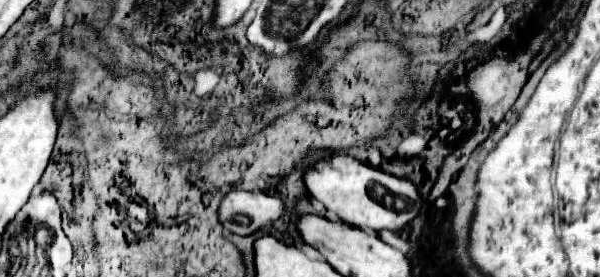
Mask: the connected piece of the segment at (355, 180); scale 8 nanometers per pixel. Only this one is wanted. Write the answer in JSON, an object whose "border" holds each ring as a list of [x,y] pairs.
{"border":[[[335,156],[327,162],[317,162],[315,168],[305,174],[305,186],[313,198],[317,198],[329,212],[337,214],[345,224],[371,228],[375,232],[399,232],[407,222],[415,220],[421,210],[421,196],[413,182],[399,180],[389,172],[361,164],[351,156]]]}

